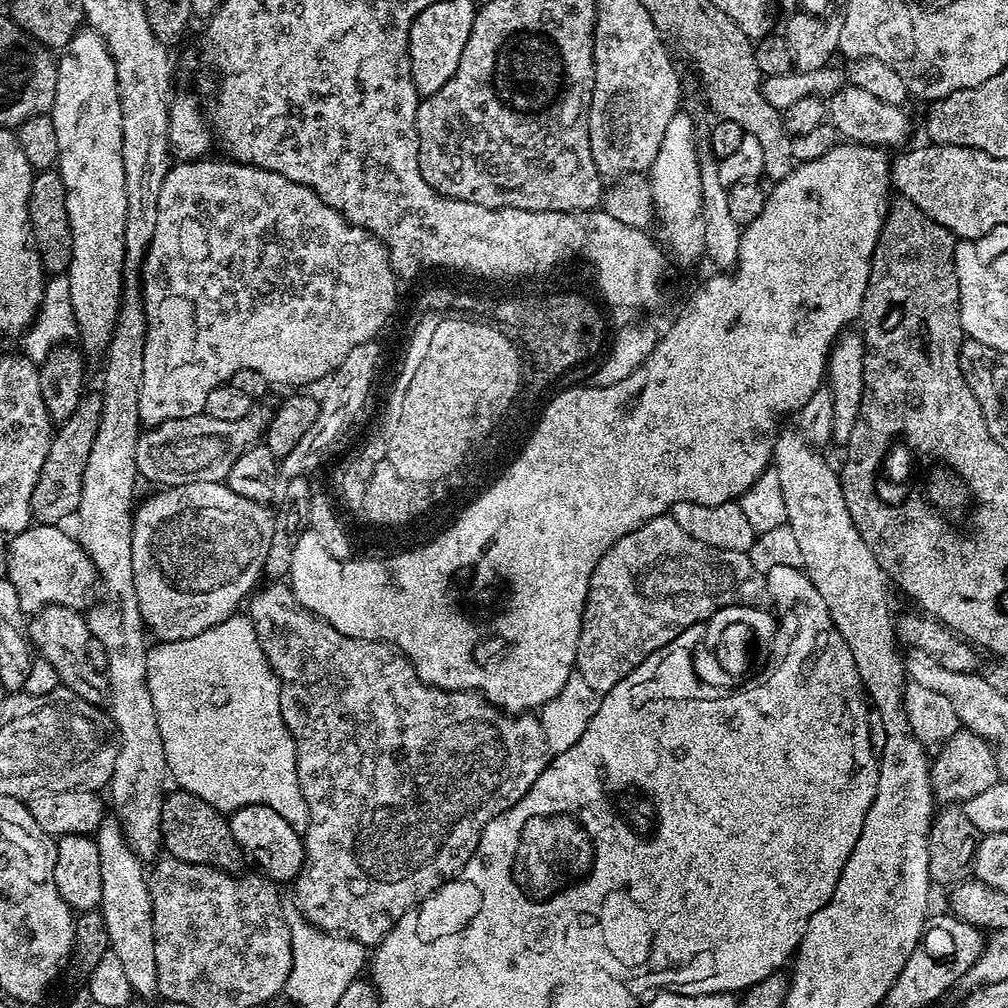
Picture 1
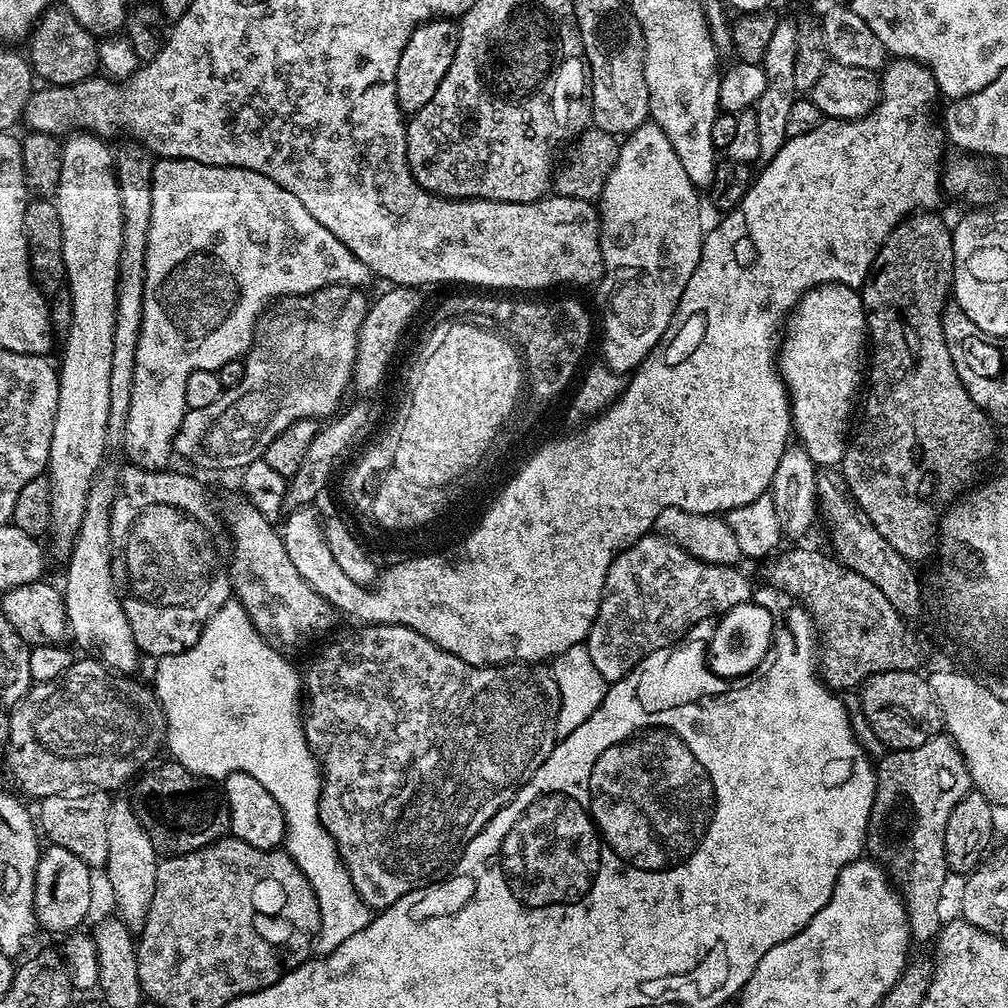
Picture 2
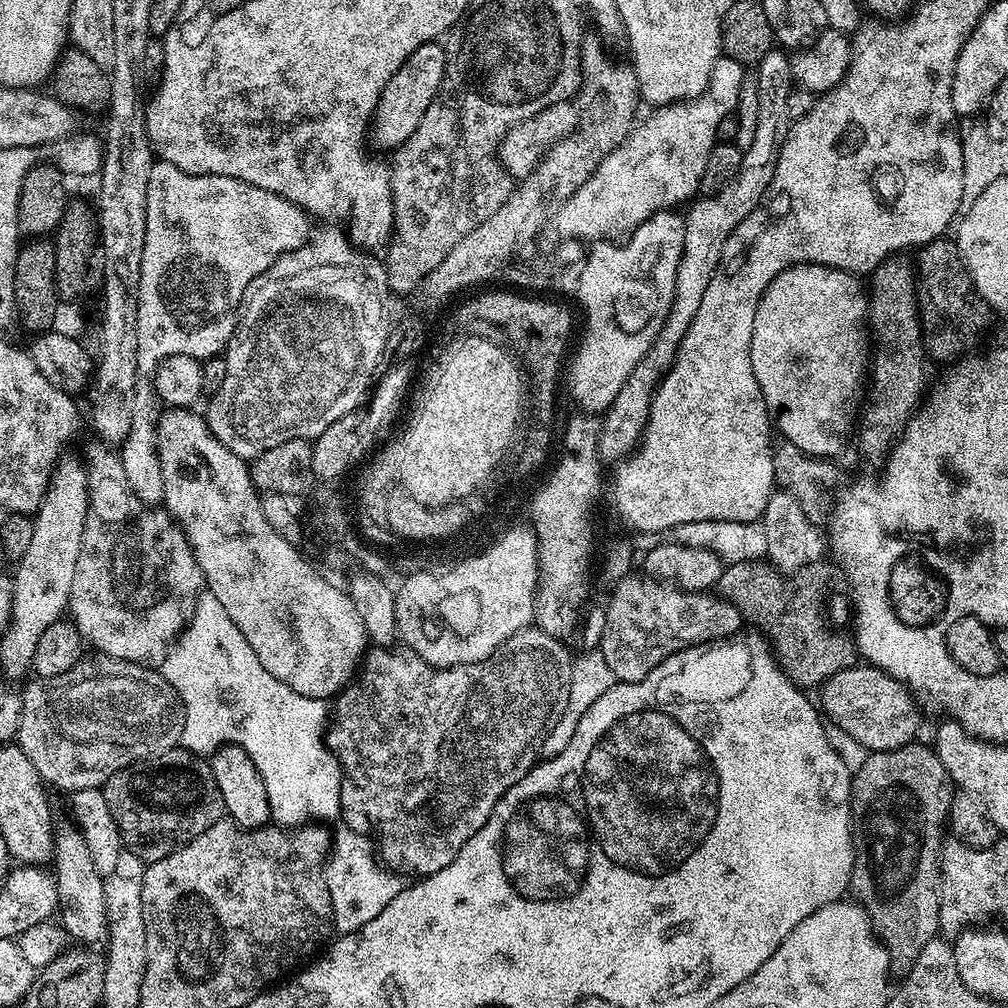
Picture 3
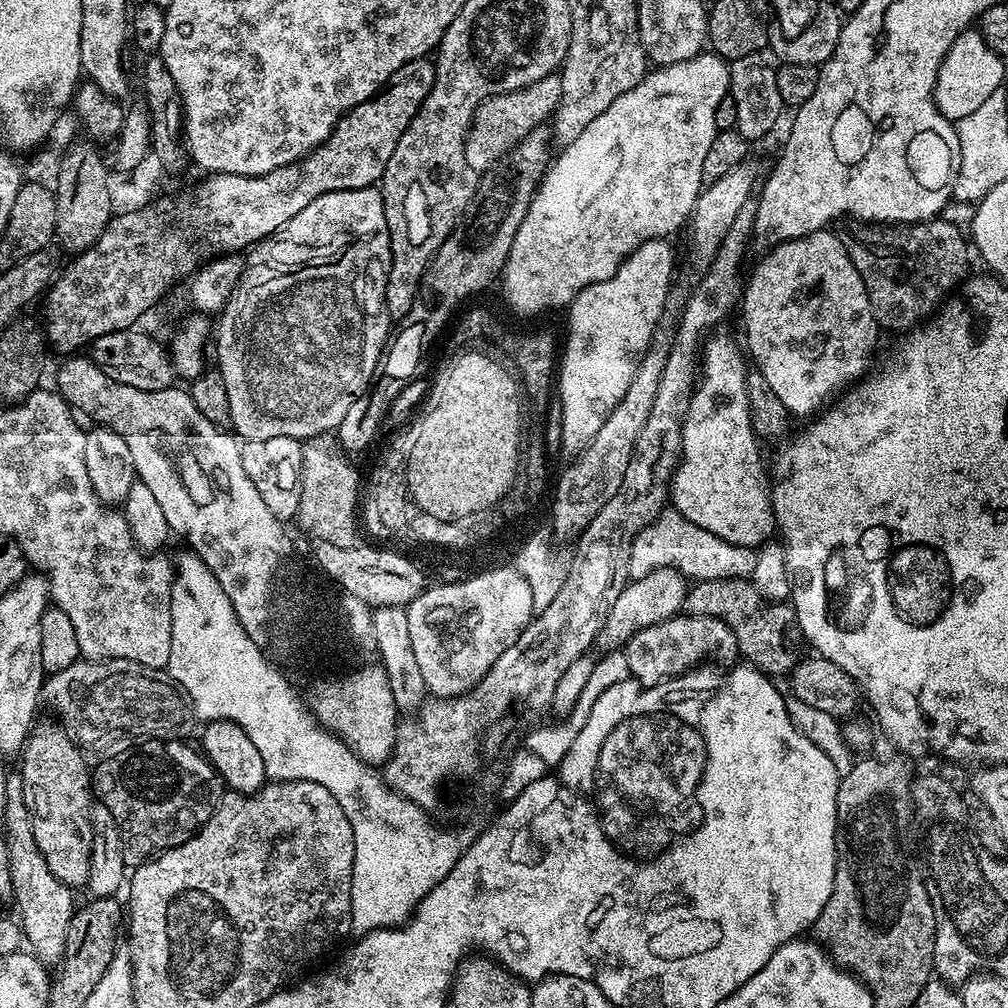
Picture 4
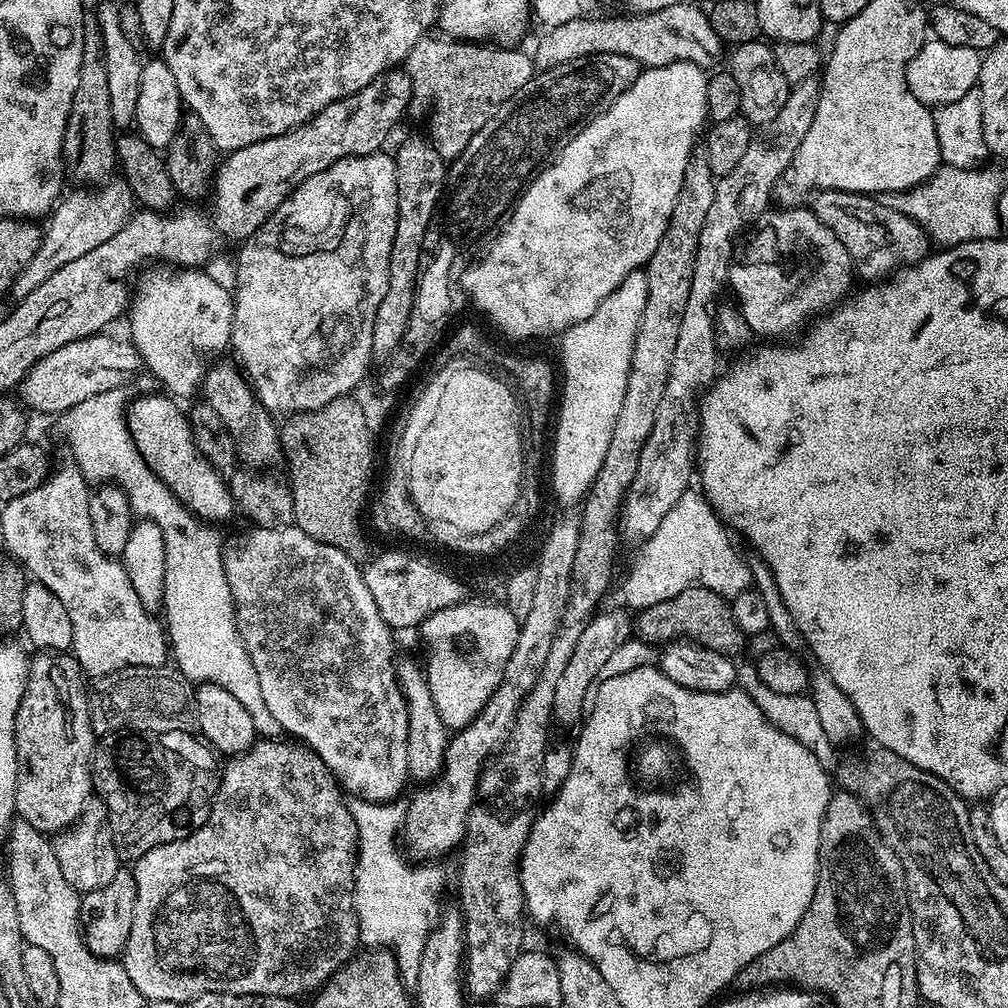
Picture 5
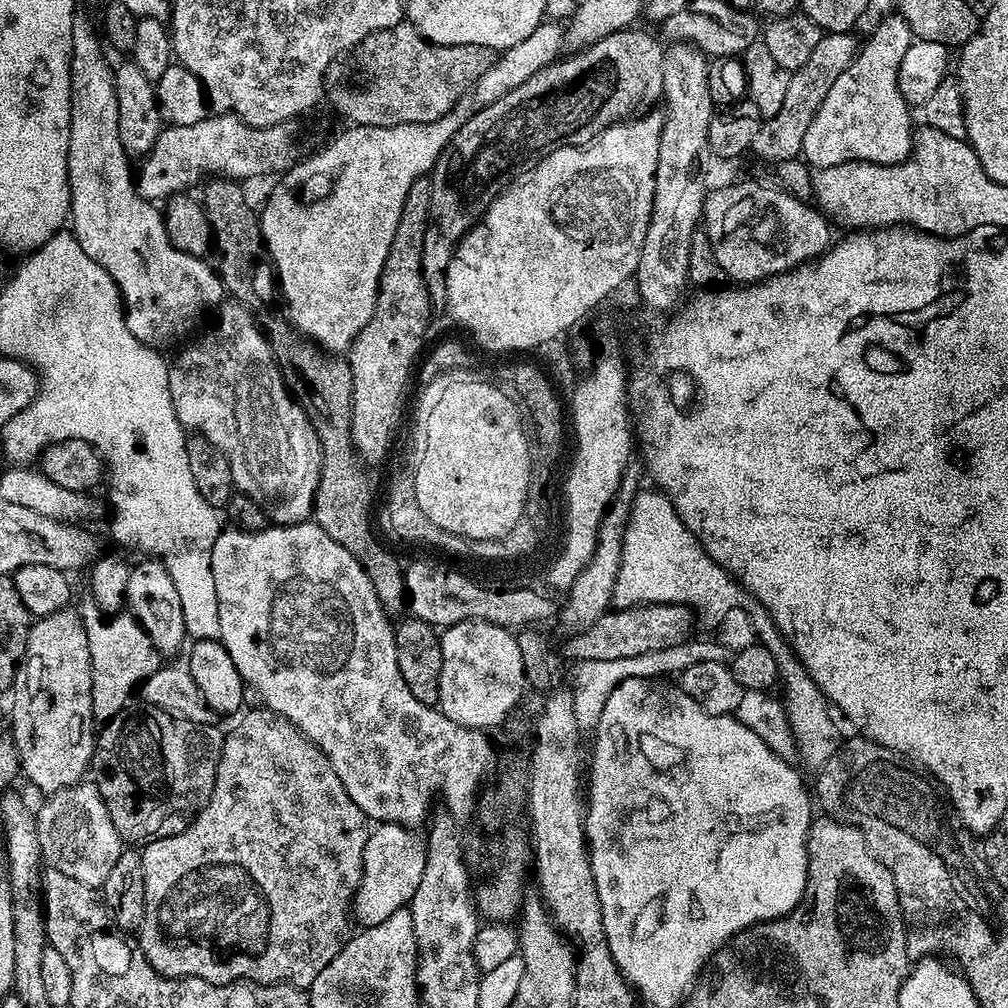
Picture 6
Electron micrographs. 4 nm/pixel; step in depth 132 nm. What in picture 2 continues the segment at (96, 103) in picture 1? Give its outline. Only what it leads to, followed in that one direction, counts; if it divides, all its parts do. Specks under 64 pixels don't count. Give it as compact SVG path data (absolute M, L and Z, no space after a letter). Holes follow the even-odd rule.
M87 130L78 132L63 141L62 178L54 193L62 221L66 290L72 299L72 321L63 341L64 357L58 360L58 414L54 414L54 438L50 438L46 465L52 484L50 537L60 558L67 557L76 541L88 495L98 480L96 471L110 443L110 366L114 362L116 283L124 225L114 152L101 137Z

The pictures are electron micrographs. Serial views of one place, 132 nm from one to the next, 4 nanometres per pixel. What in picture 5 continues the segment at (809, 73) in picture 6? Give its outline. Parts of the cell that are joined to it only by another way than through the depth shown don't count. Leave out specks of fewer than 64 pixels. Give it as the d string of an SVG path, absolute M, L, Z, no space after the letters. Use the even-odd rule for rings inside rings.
M816 76L806 78L802 82L791 85L786 102L782 106L782 110L778 110L778 114L768 124L759 125L753 131L750 138L750 146L746 146L746 154L742 154L742 159L738 161L738 166L734 166L734 170L730 170L730 174L719 177L716 181L716 189L714 190L714 203L711 204L709 212L706 214L706 222L702 226L702 234L698 234L698 250L694 254L694 278L690 282L690 298L686 298L686 314L682 314L682 326L678 330L678 346L674 346L674 362L670 366L670 378L666 382L666 394L662 394L662 403L658 406L658 414L654 414L654 427L650 430L650 438L646 438L646 446L642 446L642 454L638 458L638 470L634 470L634 480L630 482L628 492L624 495L624 504L620 507L620 518L618 521L618 532L621 537L624 536L633 546L639 545L641 542L652 536L654 530L658 528L658 522L662 522L662 518L666 518L666 514L670 514L670 506L674 506L674 502L678 502L678 498L682 498L682 494L689 491L691 482L694 480L694 453L698 448L698 433L700 430L700 414L698 411L698 401L701 399L702 393L717 379L716 372L716 356L718 357L718 349L716 347L715 320L718 303L716 299L720 296L720 291L725 291L728 283L728 272L734 263L734 252L732 256L732 247L736 244L736 239L740 236L740 231L744 227L755 225L756 217L762 213L769 211L770 204L768 199L773 199L776 191L776 183L783 180L786 166L790 166L790 162L794 158L794 154L798 150L798 146L802 146L802 138L806 138L807 131L810 130L810 122L814 122L814 114L816 113L816 99L820 96L820 80Z

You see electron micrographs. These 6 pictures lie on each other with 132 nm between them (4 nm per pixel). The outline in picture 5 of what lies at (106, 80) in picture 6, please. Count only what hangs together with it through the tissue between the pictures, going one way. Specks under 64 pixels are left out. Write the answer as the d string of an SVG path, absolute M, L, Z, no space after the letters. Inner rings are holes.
M152 266L149 268L152 268L149 272L142 273L143 271L141 271L139 273L139 276L141 275L140 281L138 281L138 276L138 279L134 284L134 291L130 296L130 307L126 313L126 321L128 320L129 326L132 327L132 333L130 333L132 345L138 350L143 367L145 369L149 368L149 370L152 371L162 383L164 383L163 391L165 393L171 394L176 398L181 398L180 396L192 396L195 392L197 395L198 389L204 383L204 373L208 371L214 358L216 358L212 356L218 355L223 348L227 349L232 343L232 319L234 318L234 306L232 305L234 299L233 293L229 291L229 289L227 292L227 290L224 289L214 277L207 276L207 271L204 270L181 267L175 268L172 266Z

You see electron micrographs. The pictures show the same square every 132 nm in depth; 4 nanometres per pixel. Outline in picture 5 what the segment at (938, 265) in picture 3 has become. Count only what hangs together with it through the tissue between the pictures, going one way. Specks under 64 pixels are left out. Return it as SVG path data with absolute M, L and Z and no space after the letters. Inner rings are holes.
M821 188L811 197L810 207L818 222L826 226L846 246L857 277L864 282L880 282L900 271L920 263L930 252L928 233L918 222L902 214L891 203L882 201L872 194L843 192Z

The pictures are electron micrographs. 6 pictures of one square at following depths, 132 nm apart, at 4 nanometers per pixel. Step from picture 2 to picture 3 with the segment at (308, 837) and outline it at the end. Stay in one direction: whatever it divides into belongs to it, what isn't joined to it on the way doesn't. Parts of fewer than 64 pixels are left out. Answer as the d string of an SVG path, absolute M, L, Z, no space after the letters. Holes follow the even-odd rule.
M201 594L187 628L168 649L162 671L166 682L170 682L174 690L179 692L180 701L184 704L180 744L201 758L211 757L224 744L237 744L246 750L254 766L258 766L262 782L266 782L272 820L277 825L292 830L309 822L328 822L324 820L336 820L342 816L340 764L335 754L329 752L324 737L330 720L329 705L323 700L302 698L302 694L294 694L290 686L278 682L278 678L274 678L274 674L270 674L270 670L258 662L258 654L250 650L250 642L242 638L242 630L234 626L230 614L226 614L218 598L211 594Z

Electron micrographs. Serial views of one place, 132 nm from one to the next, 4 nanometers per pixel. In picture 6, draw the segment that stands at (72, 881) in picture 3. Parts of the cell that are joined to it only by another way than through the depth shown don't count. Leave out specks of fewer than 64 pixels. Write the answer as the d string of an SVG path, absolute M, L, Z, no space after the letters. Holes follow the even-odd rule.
M61 610L31 621L28 637L26 638L24 658L20 662L20 667L16 670L16 677L12 683L10 695L12 695L12 733L10 733L10 739L14 746L17 747L23 779L28 779L38 791L44 792L43 794L51 794L81 783L92 763L92 750L94 747L94 728L92 732L92 724L94 725L94 717L92 715L92 659L90 658L90 646L86 638L84 621L81 620L79 611Z

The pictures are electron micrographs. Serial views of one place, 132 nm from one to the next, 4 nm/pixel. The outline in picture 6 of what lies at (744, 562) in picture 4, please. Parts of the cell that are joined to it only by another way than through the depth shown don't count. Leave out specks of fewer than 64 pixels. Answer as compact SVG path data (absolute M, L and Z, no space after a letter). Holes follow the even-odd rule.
M659 490L651 491L637 492L632 503L622 538L622 560L614 582L613 605L616 608L634 608L637 604L684 604L708 630L715 629L729 610L744 608L746 614L750 614L757 641L774 654L778 666L778 688L784 691L782 703L799 759L804 759L812 770L819 770L842 744L842 735L836 729L837 717L828 699L814 678L810 678L806 666L802 666L792 653L766 606L755 600L721 564L706 554L700 540L685 526L682 518L678 518L668 497Z

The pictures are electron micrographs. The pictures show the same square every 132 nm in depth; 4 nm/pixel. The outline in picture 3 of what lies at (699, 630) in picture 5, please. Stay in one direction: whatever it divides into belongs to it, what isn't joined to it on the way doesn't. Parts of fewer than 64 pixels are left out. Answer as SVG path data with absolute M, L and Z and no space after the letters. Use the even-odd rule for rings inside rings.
M767 559L738 562L725 567L715 591L730 601L744 615L749 625L757 624L768 632L771 651L777 664L801 690L819 689L838 670L857 663L858 653L853 637L832 632L824 617L824 592L816 576L788 575L773 568Z

